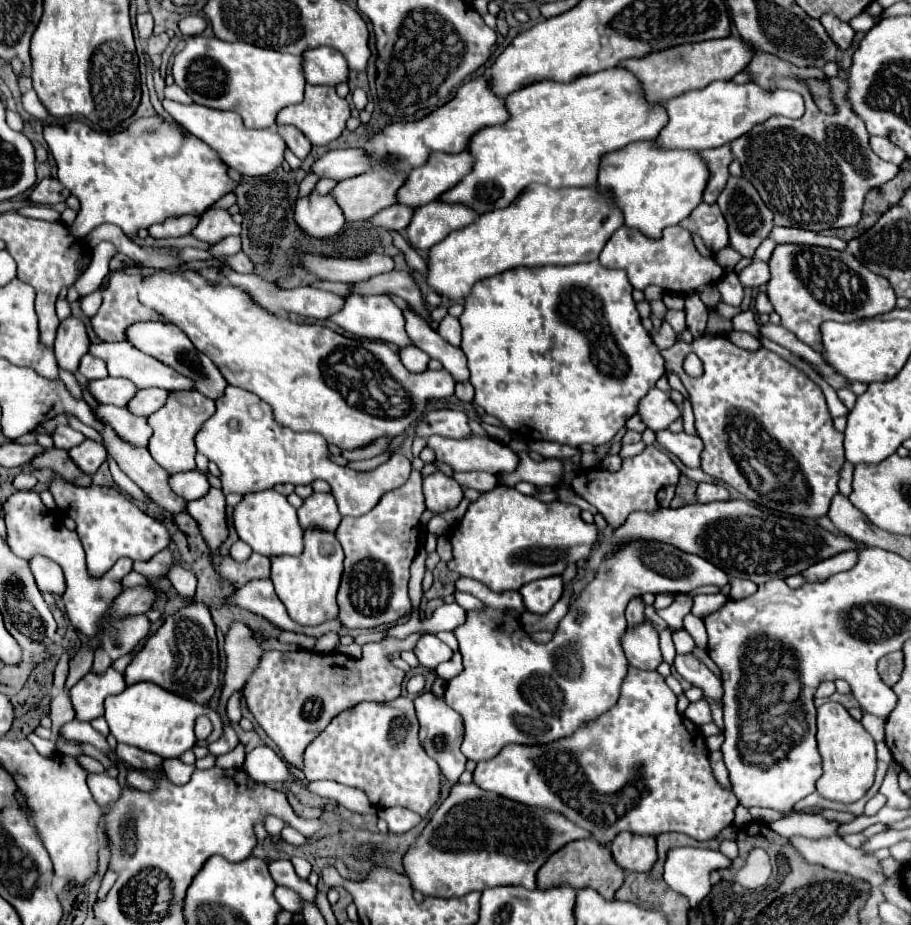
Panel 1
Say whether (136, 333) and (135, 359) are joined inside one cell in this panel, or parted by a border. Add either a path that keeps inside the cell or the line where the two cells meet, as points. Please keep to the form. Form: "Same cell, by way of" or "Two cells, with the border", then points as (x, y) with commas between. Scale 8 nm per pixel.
Two cells, with the border (125, 341), (141, 350), (141, 352), (156, 358), (159, 362), (171, 366), (173, 370), (178, 370), (187, 378), (191, 378), (196, 384), (196, 389)

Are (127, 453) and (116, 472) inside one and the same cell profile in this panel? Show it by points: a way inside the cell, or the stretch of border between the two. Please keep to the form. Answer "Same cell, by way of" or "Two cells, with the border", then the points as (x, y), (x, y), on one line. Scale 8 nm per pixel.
Two cells, with the border (108, 455), (143, 490), (145, 495), (150, 498), (151, 504)

